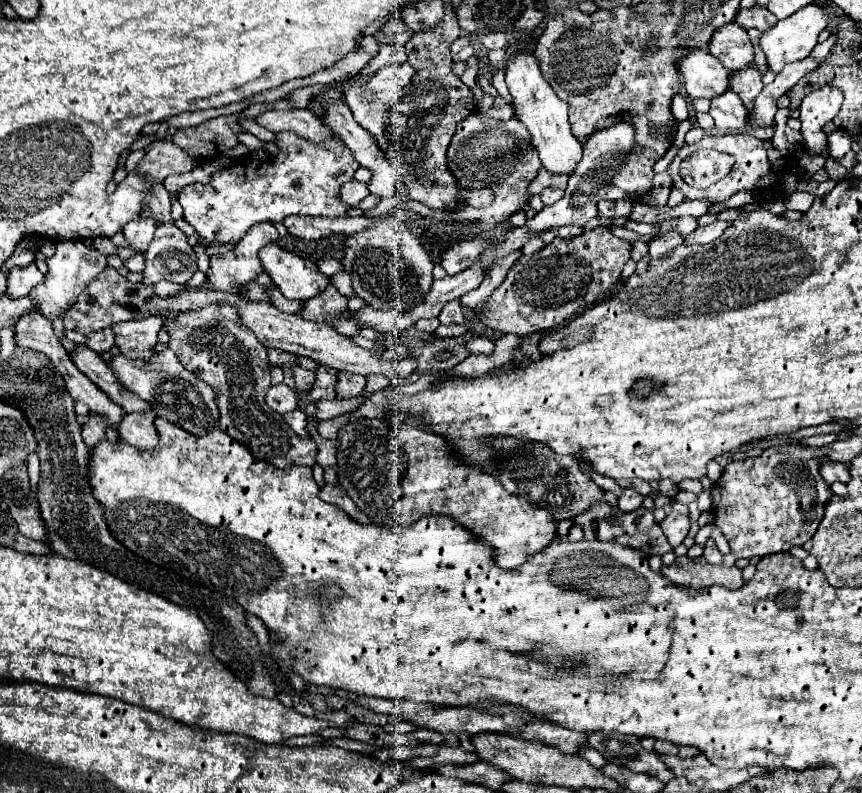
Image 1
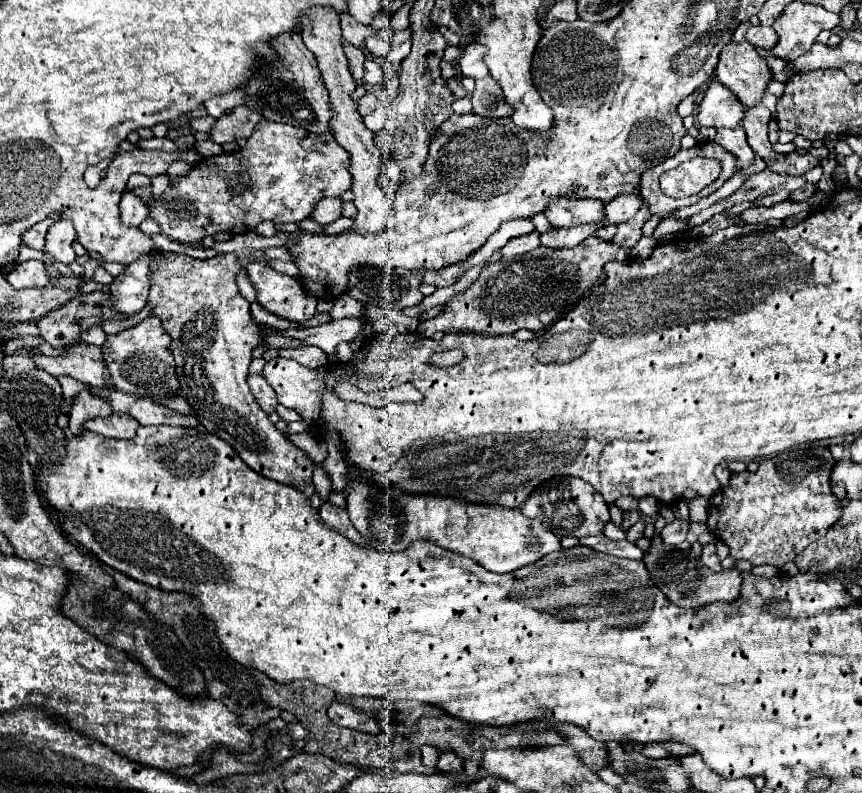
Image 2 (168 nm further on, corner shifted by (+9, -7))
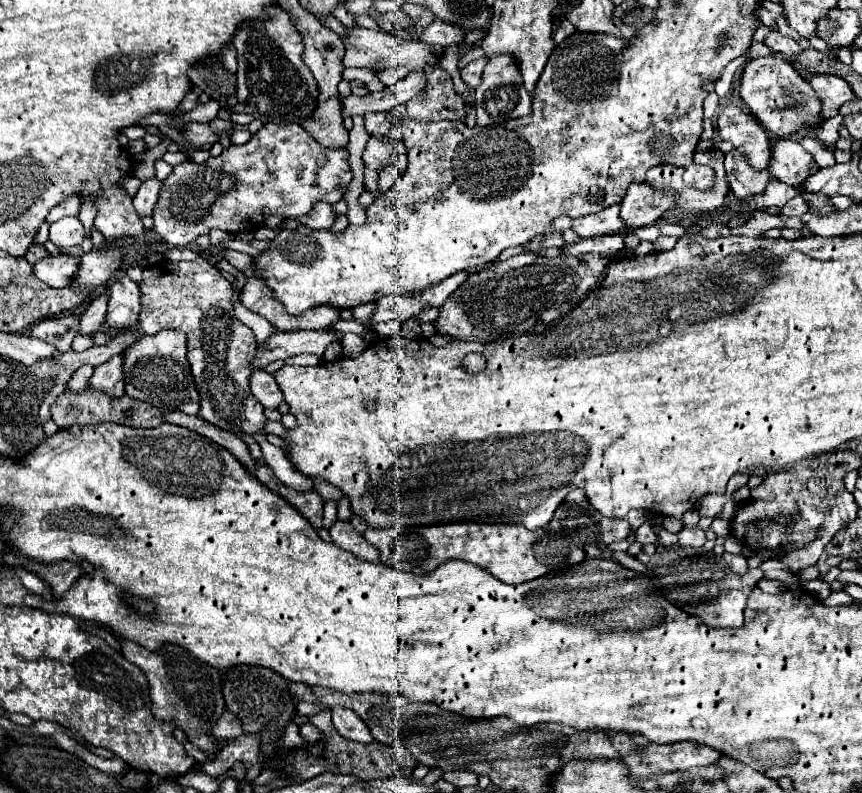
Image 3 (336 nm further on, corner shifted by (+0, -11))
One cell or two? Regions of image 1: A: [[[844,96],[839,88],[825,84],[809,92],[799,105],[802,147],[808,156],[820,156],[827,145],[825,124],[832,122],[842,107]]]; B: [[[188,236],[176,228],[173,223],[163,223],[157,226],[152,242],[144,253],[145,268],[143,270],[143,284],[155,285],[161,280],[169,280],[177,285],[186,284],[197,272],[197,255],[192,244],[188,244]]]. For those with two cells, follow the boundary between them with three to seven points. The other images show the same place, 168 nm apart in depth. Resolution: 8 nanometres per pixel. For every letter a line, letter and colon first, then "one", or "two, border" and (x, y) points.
A: one
B: one

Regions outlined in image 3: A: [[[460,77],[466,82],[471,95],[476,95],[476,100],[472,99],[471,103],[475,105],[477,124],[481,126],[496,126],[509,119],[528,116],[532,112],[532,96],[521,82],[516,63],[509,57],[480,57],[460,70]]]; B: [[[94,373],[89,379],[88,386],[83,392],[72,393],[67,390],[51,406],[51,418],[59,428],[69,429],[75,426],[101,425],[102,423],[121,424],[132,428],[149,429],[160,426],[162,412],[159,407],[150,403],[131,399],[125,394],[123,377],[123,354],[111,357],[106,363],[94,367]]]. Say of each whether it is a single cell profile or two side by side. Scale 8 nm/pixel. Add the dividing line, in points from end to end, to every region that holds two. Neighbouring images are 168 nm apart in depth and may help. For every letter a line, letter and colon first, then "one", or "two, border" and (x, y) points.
A: two, border (488, 58), (483, 68), (481, 83), (471, 92)
B: two, border (89, 387), (92, 391), (104, 392), (112, 397), (125, 394)

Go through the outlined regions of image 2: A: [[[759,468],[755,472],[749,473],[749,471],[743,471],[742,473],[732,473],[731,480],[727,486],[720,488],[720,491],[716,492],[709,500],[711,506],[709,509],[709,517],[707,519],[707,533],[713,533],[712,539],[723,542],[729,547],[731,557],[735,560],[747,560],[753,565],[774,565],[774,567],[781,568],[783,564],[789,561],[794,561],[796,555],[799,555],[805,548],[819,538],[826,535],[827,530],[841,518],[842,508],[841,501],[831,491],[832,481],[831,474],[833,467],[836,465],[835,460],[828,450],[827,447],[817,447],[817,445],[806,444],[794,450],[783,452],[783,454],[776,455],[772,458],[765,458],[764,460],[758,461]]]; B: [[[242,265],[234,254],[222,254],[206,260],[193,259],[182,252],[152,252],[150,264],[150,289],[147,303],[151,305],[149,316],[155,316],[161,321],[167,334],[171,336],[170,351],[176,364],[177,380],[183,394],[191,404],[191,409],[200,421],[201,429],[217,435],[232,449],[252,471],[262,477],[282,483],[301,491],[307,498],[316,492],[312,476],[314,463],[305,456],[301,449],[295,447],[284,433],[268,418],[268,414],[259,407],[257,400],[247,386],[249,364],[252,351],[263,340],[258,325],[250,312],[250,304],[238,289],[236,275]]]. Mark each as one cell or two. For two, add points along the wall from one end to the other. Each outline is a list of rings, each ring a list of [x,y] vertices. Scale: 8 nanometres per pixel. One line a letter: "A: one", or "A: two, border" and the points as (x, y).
A: one
B: one

